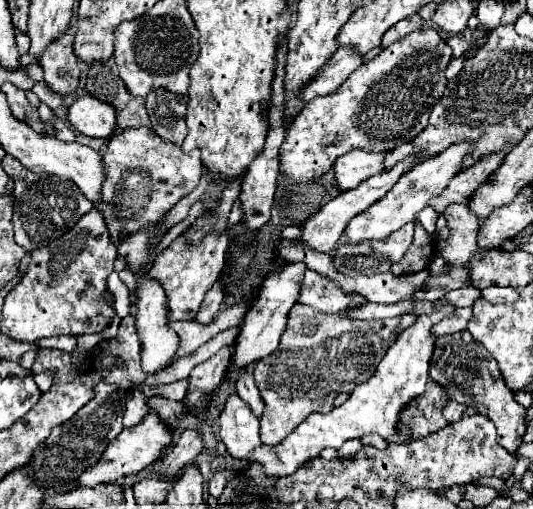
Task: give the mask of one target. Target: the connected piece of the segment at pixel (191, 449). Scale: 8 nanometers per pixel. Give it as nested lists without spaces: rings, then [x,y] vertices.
[[[184,429],[176,447],[172,449],[172,453],[158,465],[160,473],[166,473],[168,477],[178,475],[178,471],[192,463],[204,449],[204,439],[200,435],[198,429]]]

